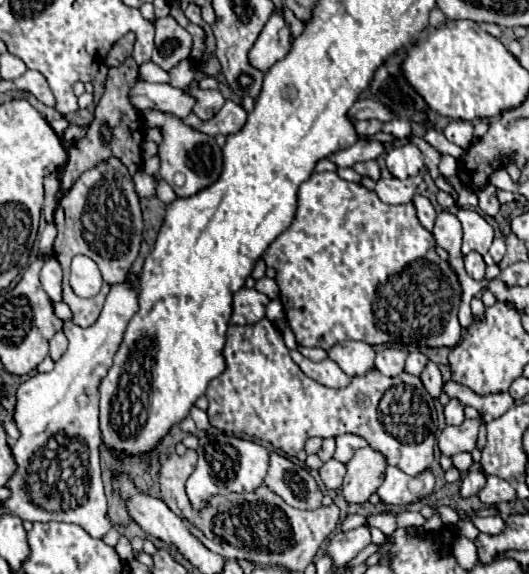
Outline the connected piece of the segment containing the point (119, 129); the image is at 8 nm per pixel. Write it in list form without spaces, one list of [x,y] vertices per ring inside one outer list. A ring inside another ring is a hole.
[[[116,68],[110,70],[108,80],[106,80],[106,92],[96,106],[96,114],[94,114],[92,124],[88,126],[86,136],[68,150],[68,162],[60,176],[63,191],[69,191],[84,170],[96,166],[98,162],[104,162],[106,158],[110,158],[110,154],[120,158],[128,166],[130,174],[136,174],[142,166],[142,152],[140,152],[138,140],[142,140],[142,136],[144,136],[144,126],[140,120],[140,112],[130,104],[130,96],[128,96],[130,88],[136,84],[138,78],[124,78],[124,76],[120,78],[120,76],[122,74],[118,74]]]

